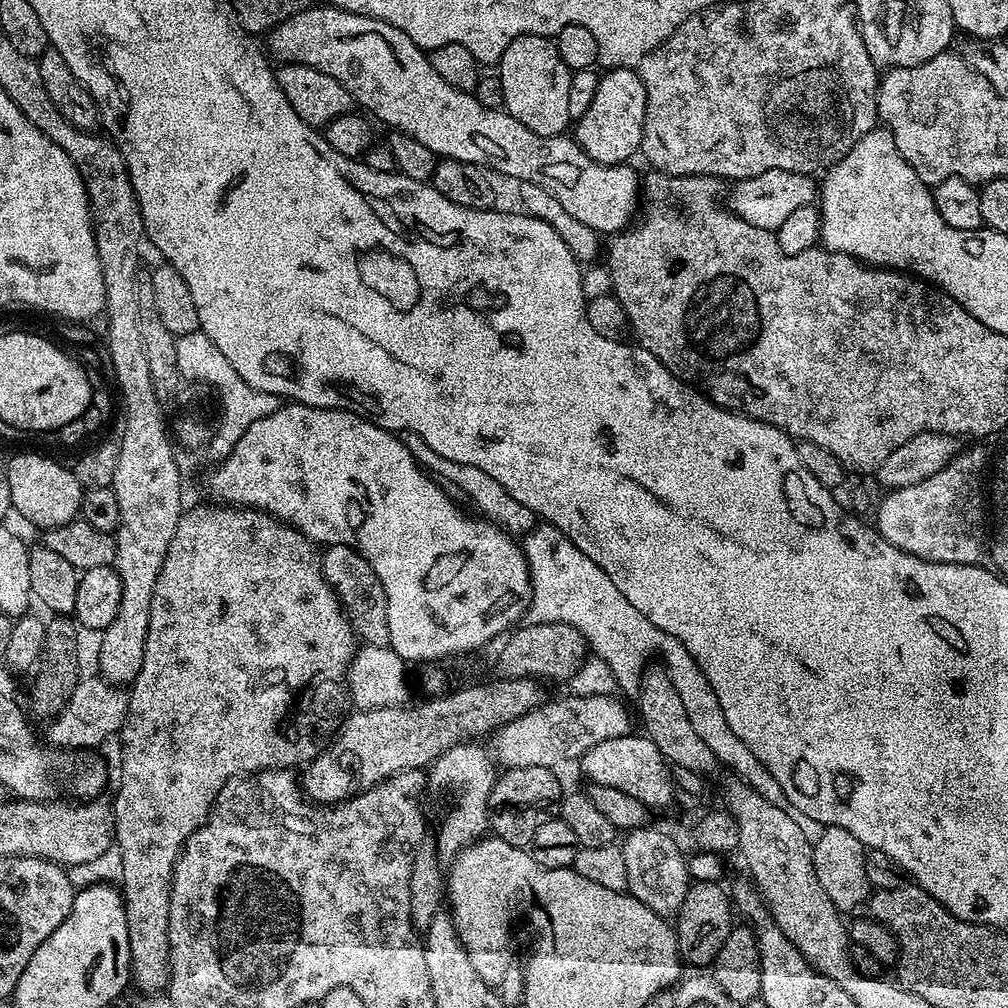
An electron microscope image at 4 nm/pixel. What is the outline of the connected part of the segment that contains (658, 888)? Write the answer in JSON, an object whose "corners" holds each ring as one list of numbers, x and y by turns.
{"corners":[[644,825,629,829,621,839,622,856,626,865,626,890,650,910,665,918,675,917,686,896,686,890,692,883,688,874,687,857,674,836,662,830]]}

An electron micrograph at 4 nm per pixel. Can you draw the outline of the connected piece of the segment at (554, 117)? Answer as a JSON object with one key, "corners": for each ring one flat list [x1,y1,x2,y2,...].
{"corners":[[519,36,506,46,498,65,503,111,509,112,526,130,543,136,563,136,573,123,570,118,572,69,562,62,555,39,547,36]]}

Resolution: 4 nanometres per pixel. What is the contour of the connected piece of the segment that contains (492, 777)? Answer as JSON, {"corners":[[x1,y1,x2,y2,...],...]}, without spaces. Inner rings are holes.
{"corners":[[465,742,446,750,430,766,430,784,434,789,445,788,452,792,452,809,444,816,444,821,440,824,440,833,435,833,434,839,436,849,441,857,455,858,462,849,469,844,476,843,489,831,488,799,490,798,492,787,496,784,498,777,498,764,493,757,493,753,488,748,484,749,480,742]]}

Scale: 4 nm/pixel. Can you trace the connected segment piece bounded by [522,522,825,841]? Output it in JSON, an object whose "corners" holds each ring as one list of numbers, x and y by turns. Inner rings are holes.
{"corners":[[537,523,536,528,530,530,528,536,523,537,522,547,528,563,528,581,532,583,532,597,528,600,528,608,522,617,524,624,569,624,574,626,574,630,578,630,578,634,582,634,585,645,591,651,593,648,597,658,608,667,609,674,616,679,616,684,625,692,625,694,623,693,625,697,635,697,639,693,640,678,644,675,646,665,649,663,649,661,647,662,648,652,657,652,664,659,662,667,668,673,670,682,674,684,674,690,678,690,678,698,682,698,682,707,686,709,686,718,690,718,690,726,694,726,698,738,702,738,702,742,706,742,706,746,710,746,710,750,714,750,717,761,723,767,725,764,726,767,733,768,736,771,733,773,744,783,749,784,758,794,762,794,762,798,766,798,766,802,778,806,778,810,786,810,786,814,790,814,790,818,794,818,794,823,800,827,806,839,816,841,819,838,824,832,825,825,814,822,814,818,806,818,806,814,802,814,802,810,795,808,790,802,790,798,786,798,782,786,778,786,778,782,770,774,770,770,766,770,766,766,762,766,762,762,758,762,758,758,748,749,746,742,742,742,738,738,738,734,734,734,734,730,730,730,730,722,726,722,718,698,714,694,710,682,706,682,706,674,702,674,698,662,694,662,690,650,686,650,686,646,681,640,658,630,654,626,654,622,650,622,642,614,638,614,638,610,634,610,634,606,630,606,630,602,626,602,625,596,618,591,618,586,614,586,614,582,610,582,610,578,606,578,606,574,600,567,594,562,590,562,590,558,586,558,586,554,582,554,582,550,578,550,578,546,574,546,574,542,570,542,570,538,566,538,566,534,562,534,554,525]]}

